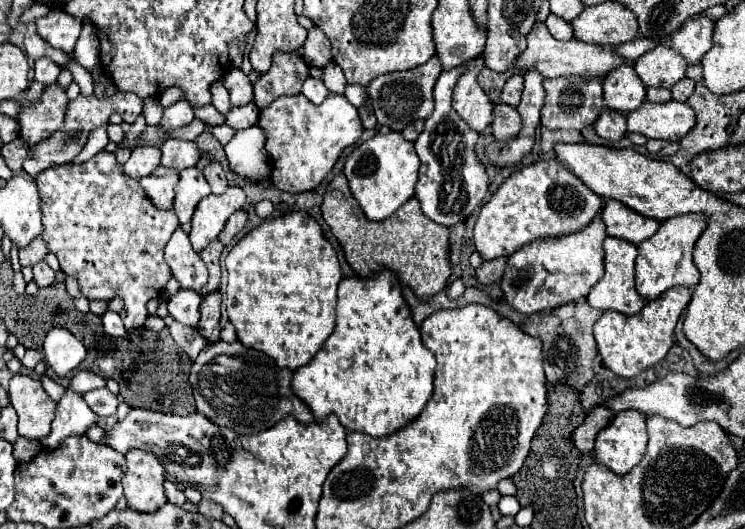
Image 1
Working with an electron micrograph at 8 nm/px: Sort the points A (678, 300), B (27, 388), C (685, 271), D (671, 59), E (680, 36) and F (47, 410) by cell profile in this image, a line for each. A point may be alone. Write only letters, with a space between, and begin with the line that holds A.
A
B F
C
D
E

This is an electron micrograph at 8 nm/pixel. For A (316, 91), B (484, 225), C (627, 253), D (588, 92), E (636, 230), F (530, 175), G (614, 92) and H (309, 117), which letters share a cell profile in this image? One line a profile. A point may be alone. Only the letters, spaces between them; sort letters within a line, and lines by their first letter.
A
B F
C
D
E
G
H

